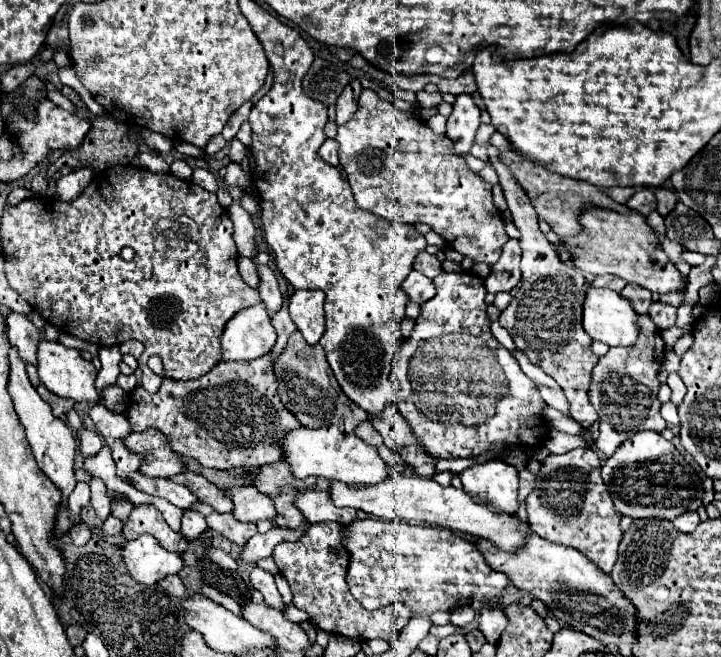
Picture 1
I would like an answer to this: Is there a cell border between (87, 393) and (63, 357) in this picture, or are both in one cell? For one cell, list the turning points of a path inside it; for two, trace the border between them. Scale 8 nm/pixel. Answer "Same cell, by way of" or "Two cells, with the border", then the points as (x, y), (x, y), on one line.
Same cell, by way of (87, 384)

